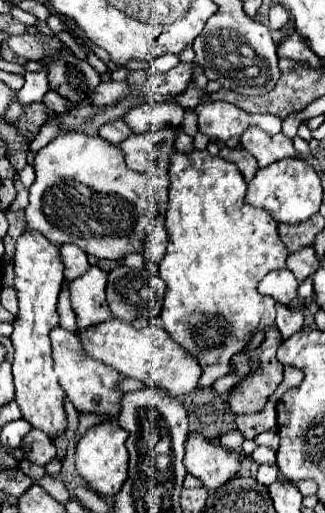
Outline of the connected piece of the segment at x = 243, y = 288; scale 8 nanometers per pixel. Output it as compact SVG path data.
M191 151L189 155L175 153L169 167L171 189L167 205L167 233L169 245L161 261L161 277L167 283L165 303L163 303L163 329L177 341L183 349L193 353L193 357L203 367L199 387L211 387L219 377L233 373L233 357L245 353L251 337L273 325L275 321L275 301L257 291L257 283L275 269L285 267L287 249L281 245L277 235L277 223L265 209L251 207L243 201L247 183L239 169L221 159L211 157L209 151Z

